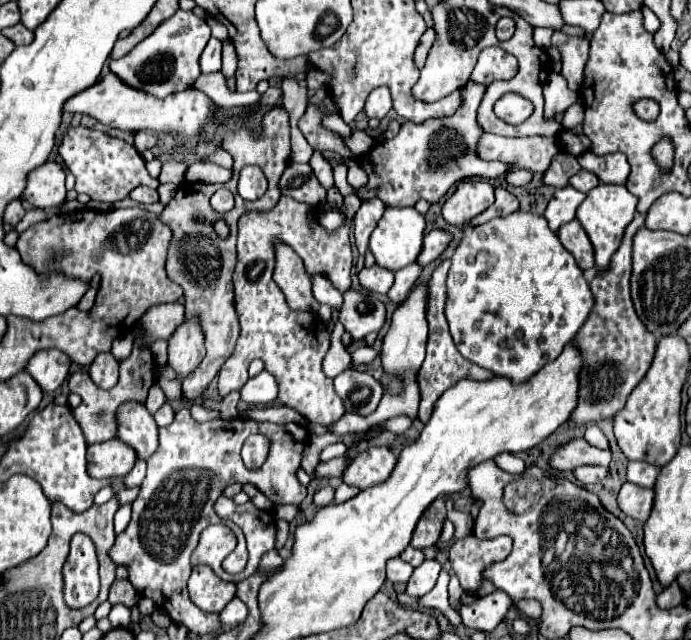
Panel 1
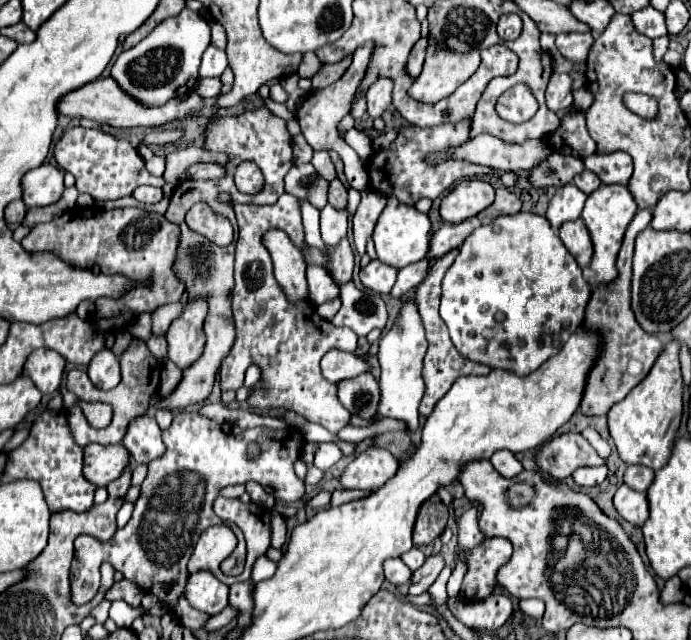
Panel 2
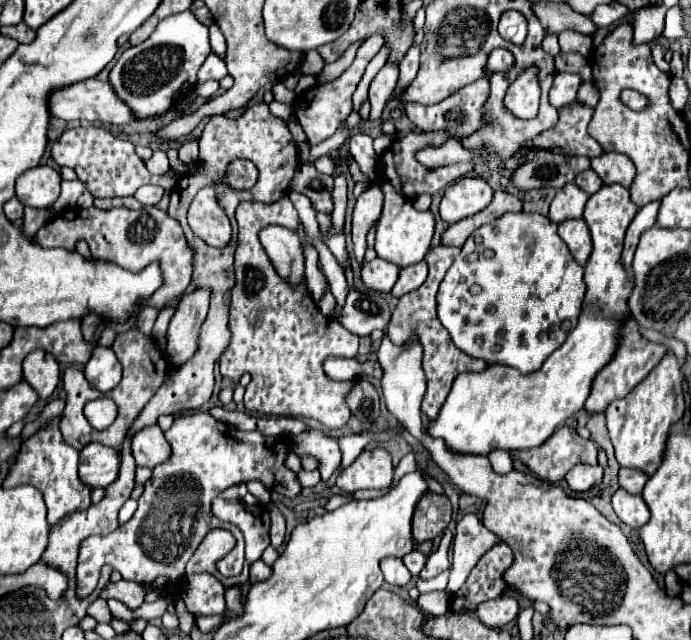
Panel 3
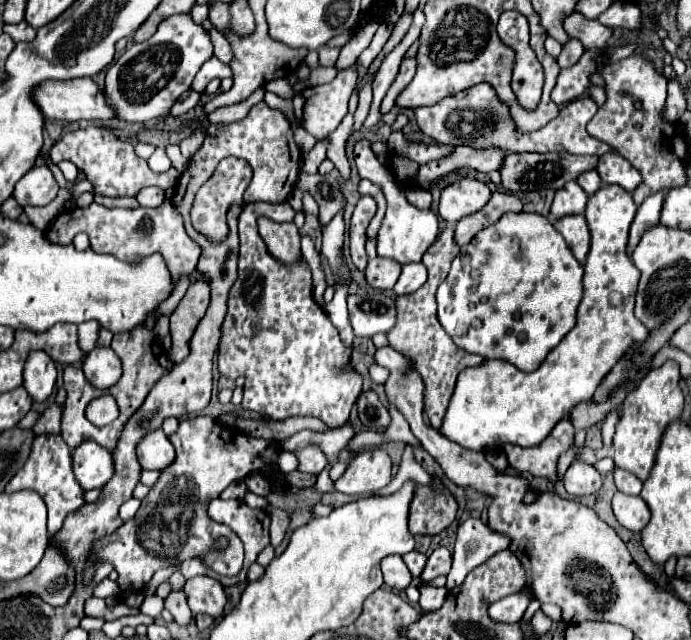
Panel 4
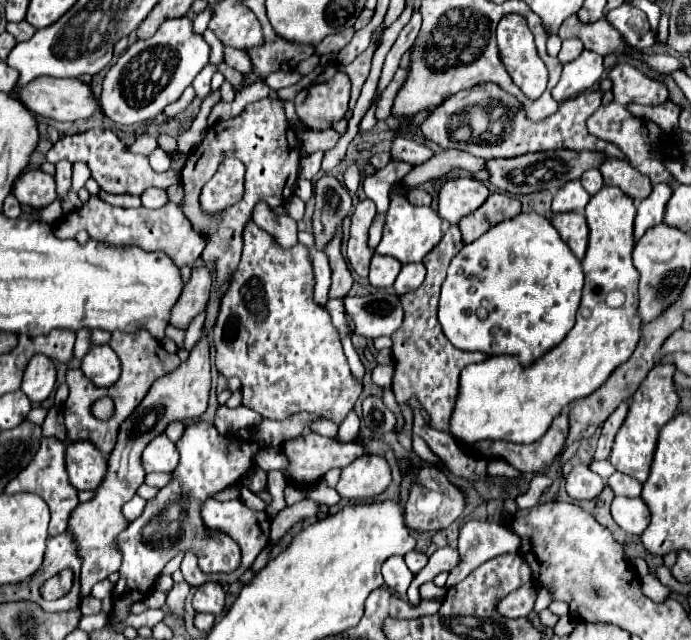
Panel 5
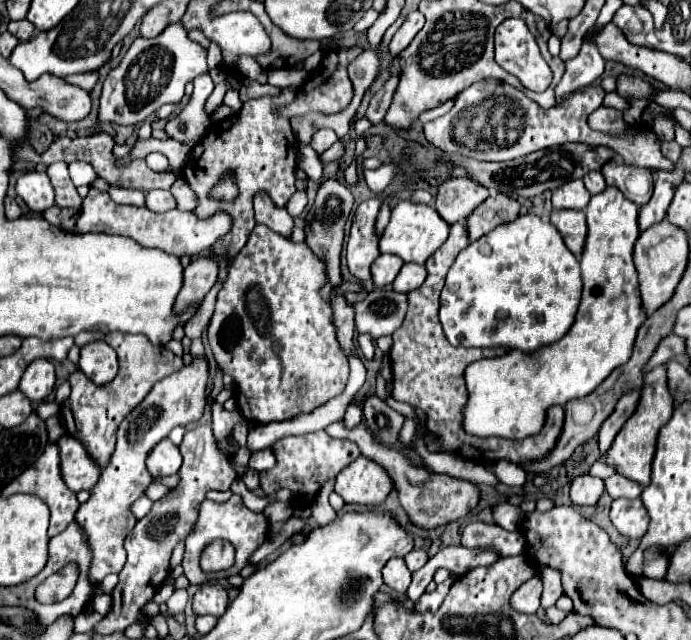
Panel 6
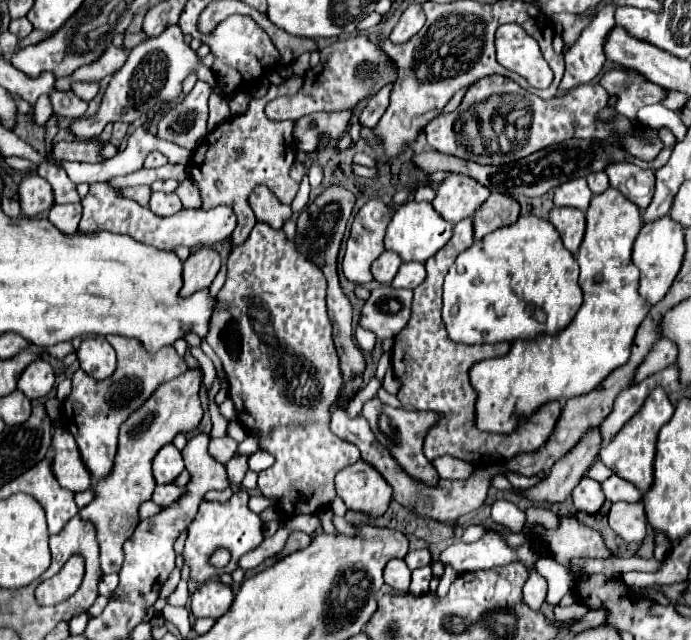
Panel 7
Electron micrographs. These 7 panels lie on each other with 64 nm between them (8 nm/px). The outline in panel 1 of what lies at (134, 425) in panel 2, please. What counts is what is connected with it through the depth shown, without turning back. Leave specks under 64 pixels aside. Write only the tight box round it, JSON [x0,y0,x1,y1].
[118,404,158,460]

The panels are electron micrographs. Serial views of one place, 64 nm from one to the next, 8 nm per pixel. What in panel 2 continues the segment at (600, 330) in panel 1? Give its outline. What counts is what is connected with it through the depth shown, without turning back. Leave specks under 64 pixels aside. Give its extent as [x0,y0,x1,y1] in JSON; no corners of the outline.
[580,208,662,416]

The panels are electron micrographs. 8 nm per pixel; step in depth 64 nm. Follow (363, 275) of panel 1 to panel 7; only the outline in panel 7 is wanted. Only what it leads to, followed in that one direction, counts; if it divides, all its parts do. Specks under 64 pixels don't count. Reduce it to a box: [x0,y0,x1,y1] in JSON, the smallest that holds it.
[372,250,402,284]

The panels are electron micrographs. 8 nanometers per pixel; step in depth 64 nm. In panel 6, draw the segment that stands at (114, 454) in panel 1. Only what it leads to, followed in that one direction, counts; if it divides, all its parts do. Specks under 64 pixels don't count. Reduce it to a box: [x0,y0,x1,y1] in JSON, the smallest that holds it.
[58,434,100,492]

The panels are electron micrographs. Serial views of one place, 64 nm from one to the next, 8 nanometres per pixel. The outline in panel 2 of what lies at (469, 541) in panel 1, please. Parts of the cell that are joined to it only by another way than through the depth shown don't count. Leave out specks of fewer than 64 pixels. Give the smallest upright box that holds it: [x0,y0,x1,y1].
[462,538,512,600]

